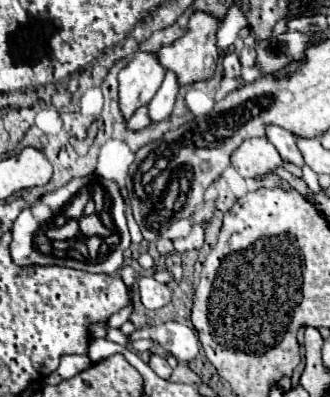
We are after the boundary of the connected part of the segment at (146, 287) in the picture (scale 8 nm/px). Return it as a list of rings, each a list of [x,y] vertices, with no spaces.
[[[142,277],[140,279],[140,299],[146,309],[160,309],[170,303],[172,289],[168,285],[158,283],[154,277]]]

